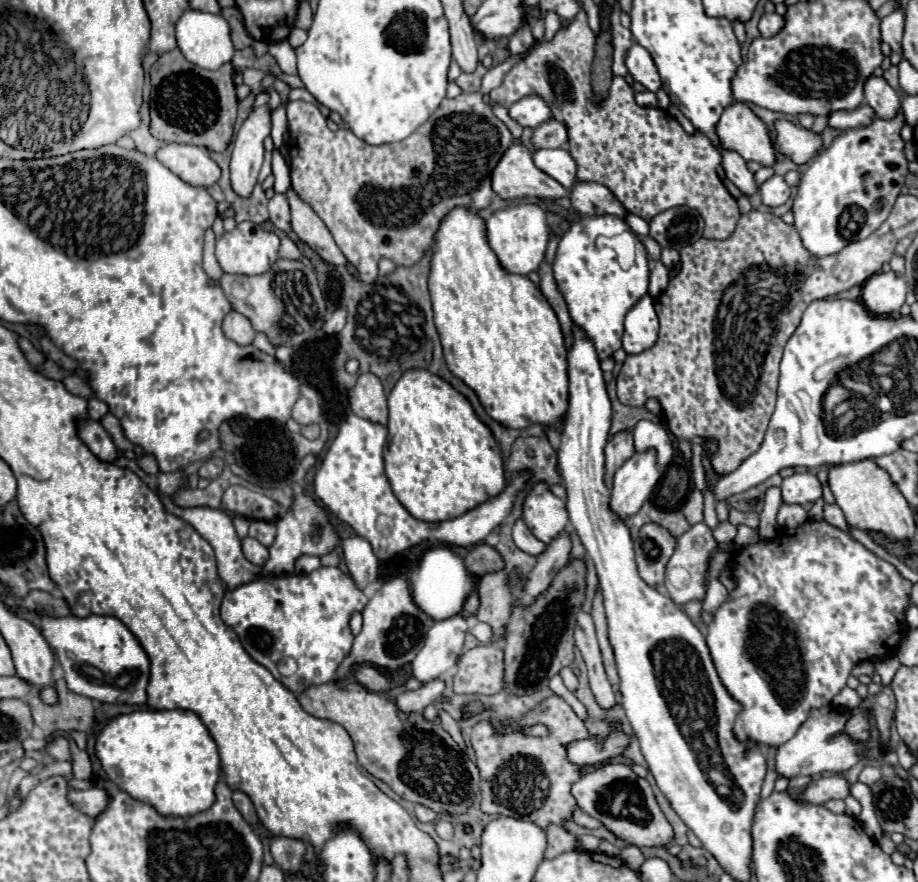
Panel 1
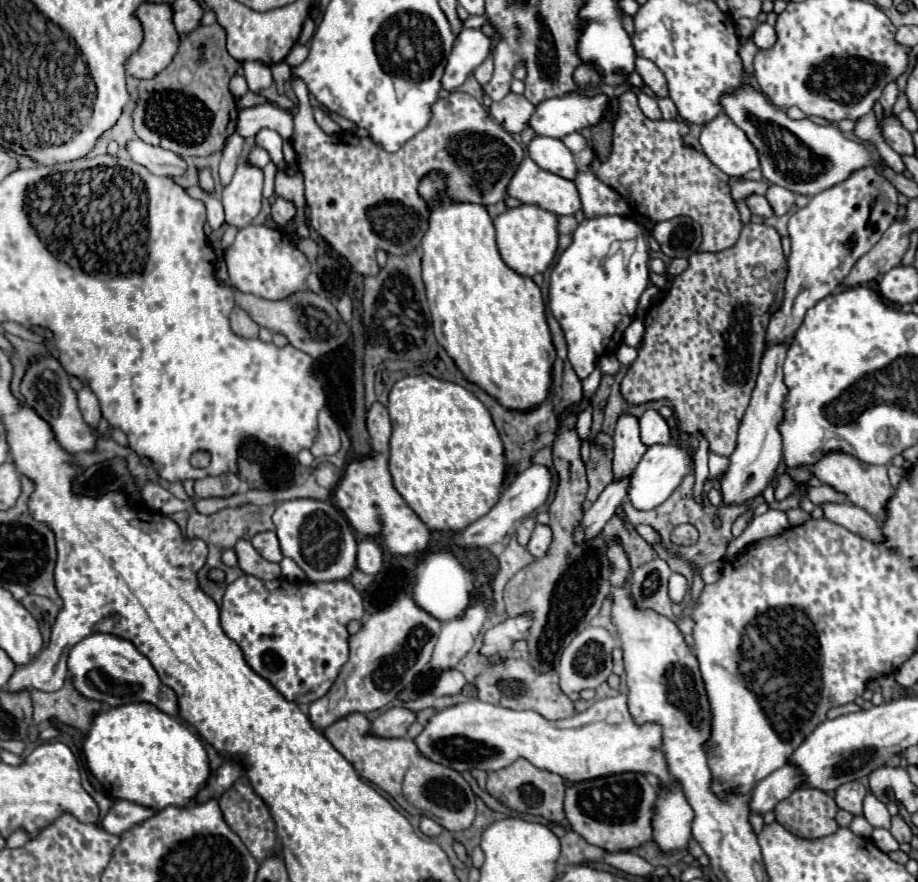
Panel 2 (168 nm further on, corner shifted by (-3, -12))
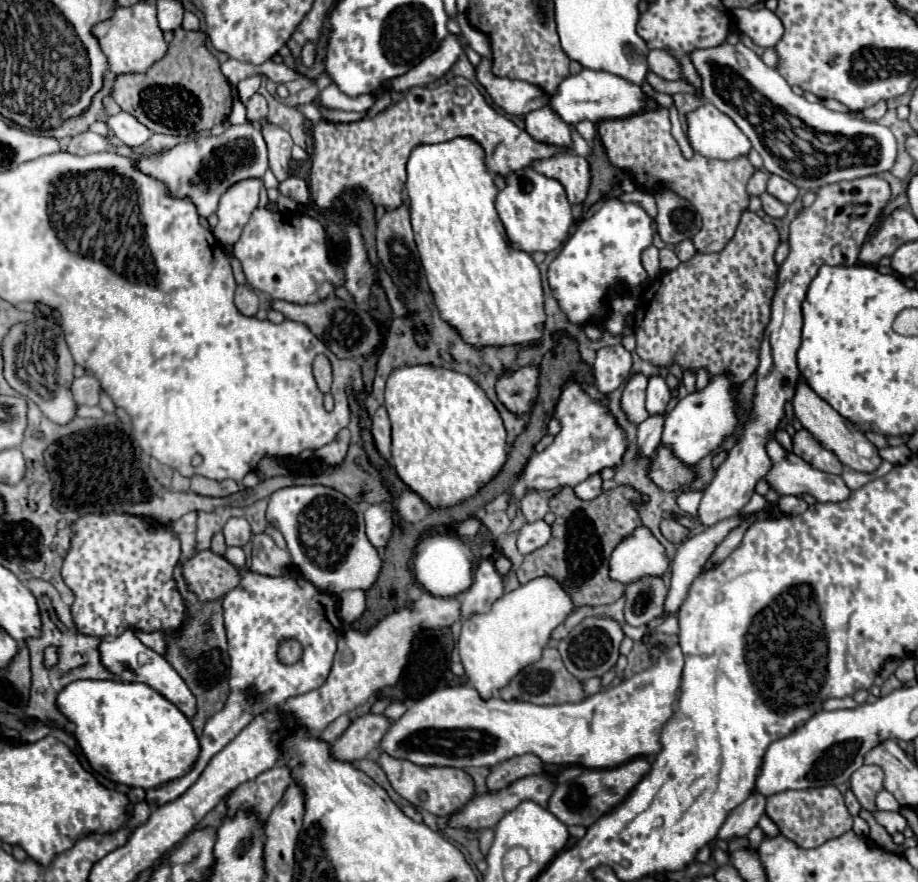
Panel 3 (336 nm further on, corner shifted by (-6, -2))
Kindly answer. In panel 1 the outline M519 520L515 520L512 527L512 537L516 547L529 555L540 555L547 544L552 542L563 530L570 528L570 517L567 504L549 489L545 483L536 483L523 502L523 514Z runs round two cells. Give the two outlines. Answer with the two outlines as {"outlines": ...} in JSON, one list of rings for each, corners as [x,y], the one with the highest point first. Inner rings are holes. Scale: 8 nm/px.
{"outlines":[[[[536,483],[530,488],[523,502],[523,514],[521,517],[532,535],[544,542],[544,544],[552,542],[563,530],[570,528],[570,517],[565,500],[552,494],[549,486],[545,483]]],[[[522,518],[515,520],[515,524],[512,527],[512,537],[516,547],[529,555],[540,555],[547,546],[547,544],[532,535]]]]}

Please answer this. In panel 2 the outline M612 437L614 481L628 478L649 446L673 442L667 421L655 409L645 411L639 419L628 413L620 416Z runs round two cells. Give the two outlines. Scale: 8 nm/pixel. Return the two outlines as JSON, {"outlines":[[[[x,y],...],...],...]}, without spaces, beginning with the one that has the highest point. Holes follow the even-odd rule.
{"outlines":[[[[655,409],[645,411],[643,416],[639,418],[639,424],[641,442],[645,446],[666,445],[673,442],[667,421]]],[[[628,413],[620,416],[612,437],[612,475],[614,481],[621,481],[637,468],[648,447],[641,442],[639,419]]]]}

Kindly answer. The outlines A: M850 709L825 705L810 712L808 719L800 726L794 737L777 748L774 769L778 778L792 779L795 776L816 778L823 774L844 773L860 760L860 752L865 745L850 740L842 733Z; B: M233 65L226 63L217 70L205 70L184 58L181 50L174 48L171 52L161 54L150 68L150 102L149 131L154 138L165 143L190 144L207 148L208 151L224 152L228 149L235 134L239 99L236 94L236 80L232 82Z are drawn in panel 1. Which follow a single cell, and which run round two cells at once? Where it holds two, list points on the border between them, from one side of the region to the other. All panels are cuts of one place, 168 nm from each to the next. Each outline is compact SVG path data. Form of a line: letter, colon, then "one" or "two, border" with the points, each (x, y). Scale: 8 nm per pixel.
A: one
B: one

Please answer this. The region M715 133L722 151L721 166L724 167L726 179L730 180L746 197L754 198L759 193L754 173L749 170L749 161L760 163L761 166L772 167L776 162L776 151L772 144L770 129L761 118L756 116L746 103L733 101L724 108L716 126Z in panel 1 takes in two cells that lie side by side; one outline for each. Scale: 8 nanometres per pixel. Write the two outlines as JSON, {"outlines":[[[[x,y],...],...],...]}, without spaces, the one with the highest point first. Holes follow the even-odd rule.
{"outlines":[[[[733,101],[724,108],[715,133],[721,149],[738,153],[747,164],[754,161],[772,167],[776,162],[770,129],[746,103]]],[[[721,149],[722,162],[726,179],[730,180],[746,197],[754,198],[759,193],[759,184],[756,183],[754,173],[749,170],[747,162],[738,153],[731,150]]]]}

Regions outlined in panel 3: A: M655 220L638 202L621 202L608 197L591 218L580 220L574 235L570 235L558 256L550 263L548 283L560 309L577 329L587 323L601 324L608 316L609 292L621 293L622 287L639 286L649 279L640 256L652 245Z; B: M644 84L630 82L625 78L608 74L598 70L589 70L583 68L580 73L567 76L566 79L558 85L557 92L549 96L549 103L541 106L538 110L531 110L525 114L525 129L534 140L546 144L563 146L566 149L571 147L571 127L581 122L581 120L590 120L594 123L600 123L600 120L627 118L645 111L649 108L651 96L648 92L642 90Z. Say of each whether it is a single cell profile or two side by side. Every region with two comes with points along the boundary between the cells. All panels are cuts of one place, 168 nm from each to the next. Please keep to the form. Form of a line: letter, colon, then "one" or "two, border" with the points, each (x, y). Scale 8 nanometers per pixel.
A: one
B: two, border (549, 102), (553, 109), (571, 126)

